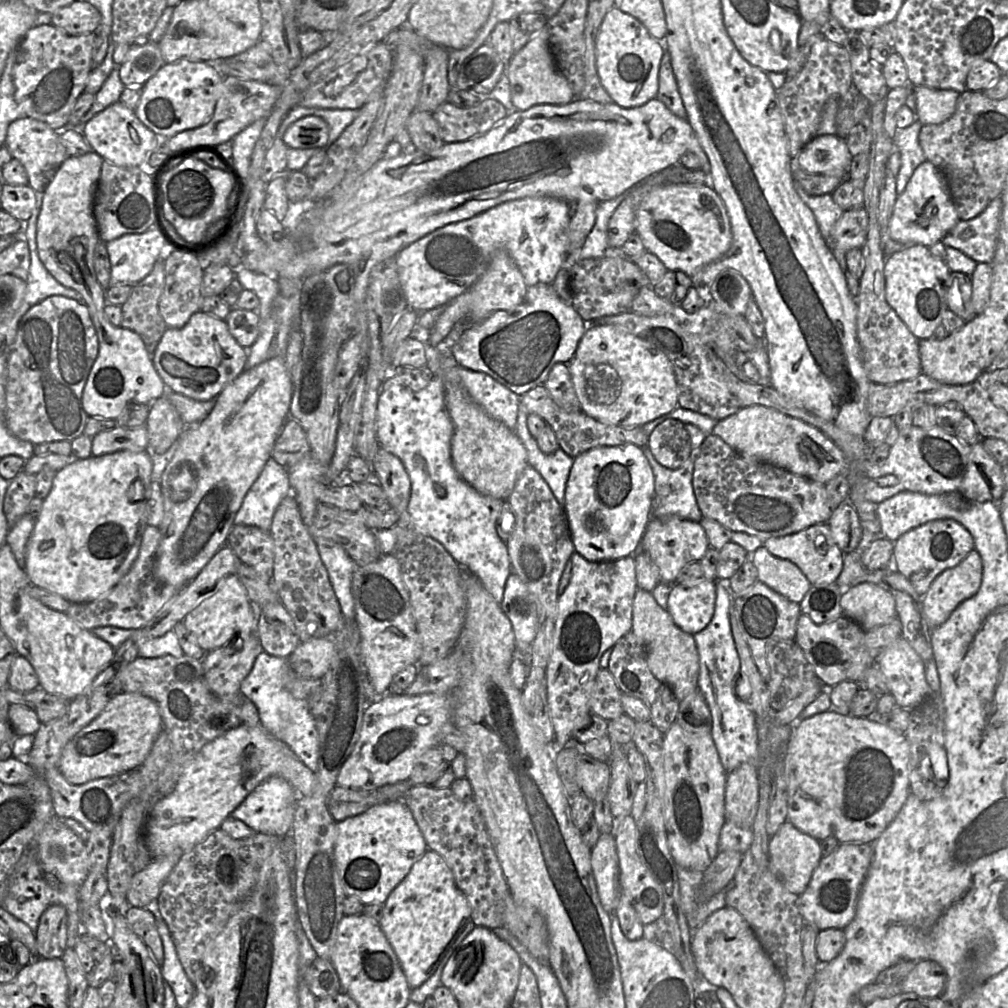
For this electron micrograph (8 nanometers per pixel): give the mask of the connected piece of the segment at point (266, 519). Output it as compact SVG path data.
M270 457L246 493L235 514L234 525L251 525L269 531L276 508L290 492L287 468Z

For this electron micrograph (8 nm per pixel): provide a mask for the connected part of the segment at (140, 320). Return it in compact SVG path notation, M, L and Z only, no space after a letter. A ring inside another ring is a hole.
M159 258L151 272L133 285L128 299L121 305L120 326L137 333L151 356L167 329L158 308L164 278L164 260Z

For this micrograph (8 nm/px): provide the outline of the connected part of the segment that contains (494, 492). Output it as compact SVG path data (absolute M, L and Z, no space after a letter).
M427 343L426 355L427 366L443 381L445 407L454 425L451 457L456 472L479 493L507 501L516 482L529 465L524 445L515 430L492 417L471 398L460 381L456 368L453 368L459 364L451 351Z

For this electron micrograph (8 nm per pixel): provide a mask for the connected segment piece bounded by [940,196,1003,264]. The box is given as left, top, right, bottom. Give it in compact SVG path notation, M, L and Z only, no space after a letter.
M1001 196L995 197L976 217L959 219L940 241L944 246L960 250L977 263L991 264L999 237L1002 207Z

